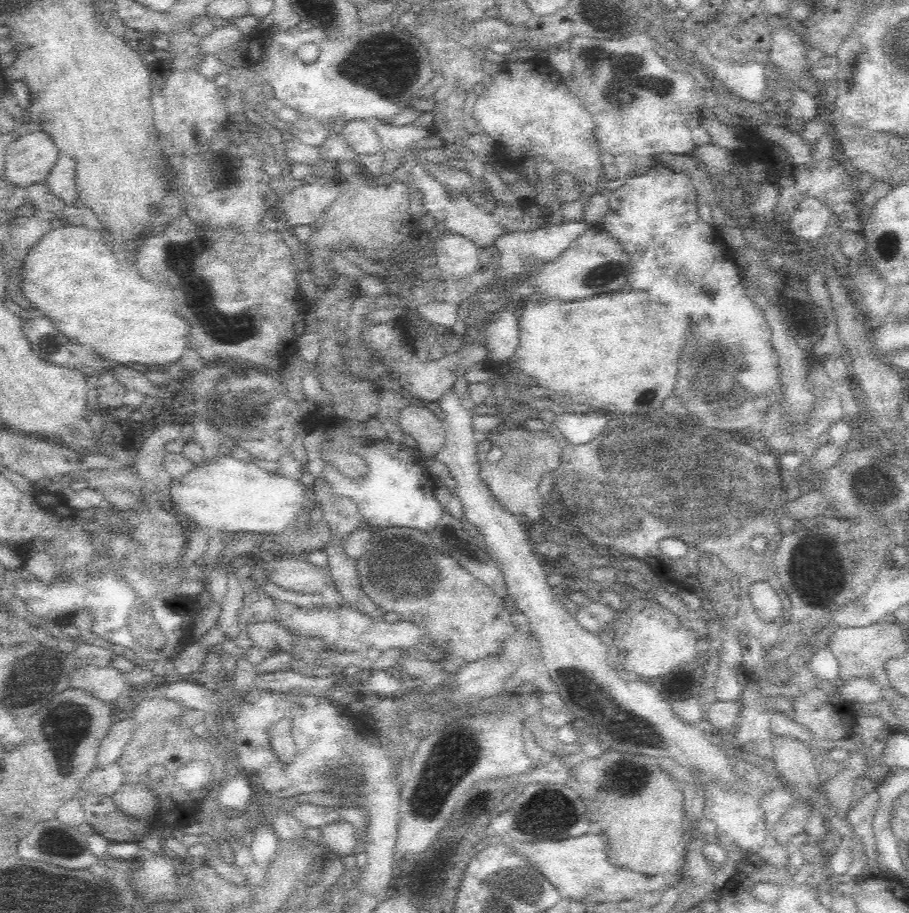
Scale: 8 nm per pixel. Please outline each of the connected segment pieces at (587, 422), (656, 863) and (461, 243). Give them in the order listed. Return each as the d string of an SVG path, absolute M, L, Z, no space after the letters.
M564 412L564 414L556 416L554 426L550 426L550 428L560 428L560 432L564 434L568 444L582 446L582 444L598 438L598 434L604 430L606 422L608 422L606 416L598 416L594 412L592 414Z
M606 750L602 756L574 766L570 774L574 788L588 806L590 820L600 822L600 828L604 828L602 836L608 838L608 858L612 864L636 870L644 876L684 872L686 842L682 826L686 810L682 804L684 794L680 790L682 780L678 772L650 756Z
M444 232L440 238L432 240L436 252L436 268L442 274L442 280L460 280L474 274L484 262L478 256L474 242L466 240L460 234Z

